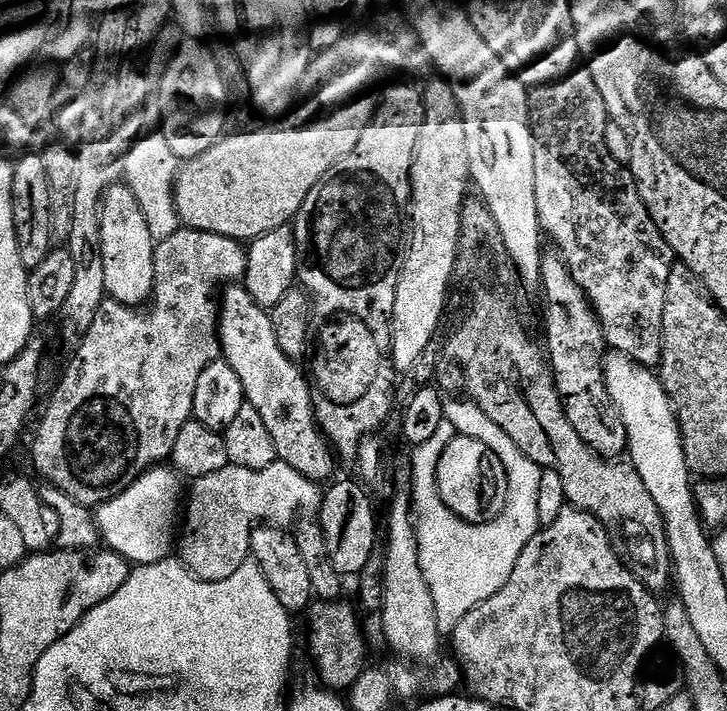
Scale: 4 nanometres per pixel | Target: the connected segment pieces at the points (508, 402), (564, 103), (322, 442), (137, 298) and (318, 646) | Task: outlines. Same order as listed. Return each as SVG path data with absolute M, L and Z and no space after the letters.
M476 236L467 237L466 243L460 249L460 258L458 261L459 279L469 280L468 288L472 291L472 309L468 312L468 317L460 324L460 329L449 338L444 344L444 353L439 353L436 361L435 379L440 380L439 387L448 394L463 394L472 403L476 404L482 410L482 414L486 414L486 418L490 418L496 425L502 426L502 430L506 430L506 434L510 434L510 442L514 442L514 446L518 446L518 450L522 450L522 454L526 454L526 458L530 458L530 462L537 464L539 468L551 470L558 474L558 478L562 478L562 490L566 490L566 498L568 504L574 508L580 508L584 512L590 513L598 522L602 522L602 526L606 530L606 534L610 538L613 550L618 554L618 558L625 566L638 577L641 582L648 587L648 591L653 594L661 594L673 583L672 575L672 555L668 549L668 539L666 538L666 530L664 529L664 519L658 510L658 506L654 506L654 498L650 498L650 490L646 490L646 482L642 482L642 478L638 478L638 470L631 462L617 462L615 460L603 460L586 442L582 442L582 438L578 438L578 430L574 430L574 426L570 426L570 422L564 413L564 407L560 401L560 395L556 389L556 384L552 380L552 369L546 359L545 353L542 351L541 345L532 341L532 336L528 333L528 328L524 325L524 316L520 313L520 292L522 293L522 285L520 276L516 273L514 262L510 258L510 254L504 248L504 245L496 242L491 248L488 244L480 244L480 240Z
M574 70L569 76L557 80L554 84L541 86L531 93L528 105L528 122L532 126L532 137L534 138L534 190L538 198L538 218L543 235L556 243L555 251L566 262L574 282L586 294L591 302L596 317L604 331L604 339L609 349L626 354L632 360L637 360L644 368L655 369L664 356L664 327L662 326L662 314L666 310L666 282L670 282L670 274L674 267L672 248L662 238L658 226L652 220L648 207L640 197L636 188L636 179L632 177L631 171L625 170L620 163L613 158L609 148L609 125L606 102L602 102L602 94L598 94L598 86L594 86L594 78L591 71Z
M228 286L223 289L218 304L218 323L222 358L232 367L234 374L238 374L247 404L262 414L262 422L266 422L266 430L270 430L270 438L274 438L279 463L294 466L298 474L311 480L331 481L337 475L338 460L316 422L312 385L309 377L300 373L301 365L282 354L271 315L254 302L247 288Z
M126 183L116 184L105 193L104 204L100 208L100 225L102 263L106 270L108 296L128 308L147 305L154 296L152 287L156 244L147 226L146 217L142 214L142 206Z
M344 598L321 600L313 603L306 613L306 619L308 619L308 652L312 655L317 670L320 671L319 683L337 694L347 693L354 686L354 682L358 682L358 678L369 663L368 655L370 655L370 649L364 639L361 617L358 615L357 609L353 605L352 609L346 601L347 599Z

